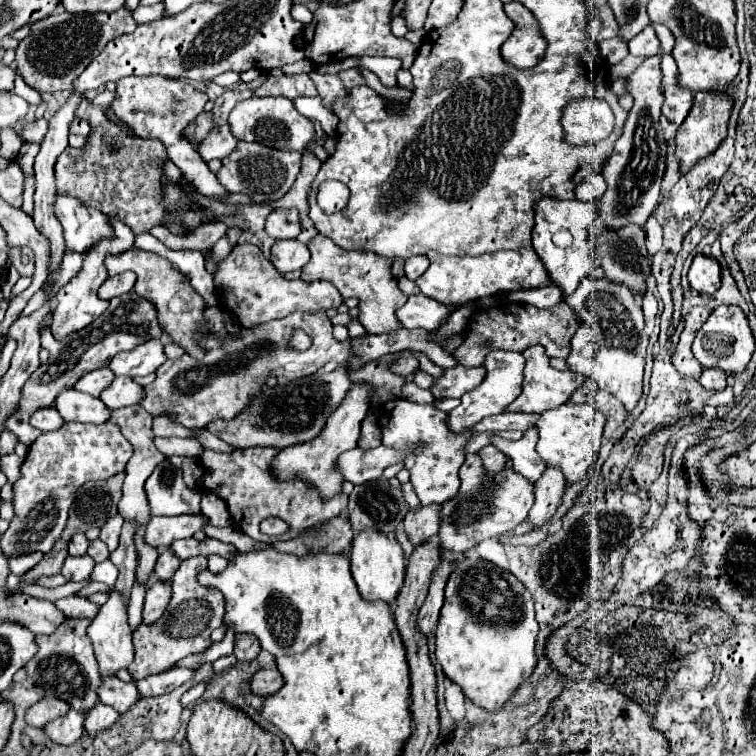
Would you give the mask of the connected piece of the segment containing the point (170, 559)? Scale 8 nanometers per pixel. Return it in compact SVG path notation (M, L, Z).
M164 549L158 557L158 563L154 567L154 579L158 581L170 581L172 575L176 573L180 561L176 559L176 555L170 551L170 549Z

